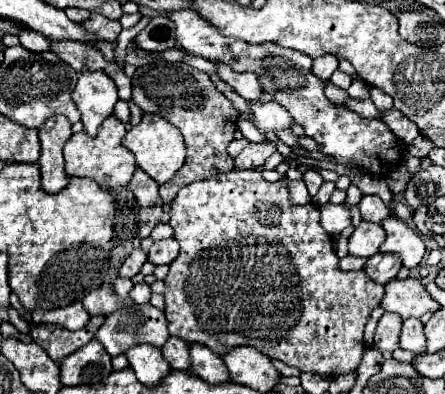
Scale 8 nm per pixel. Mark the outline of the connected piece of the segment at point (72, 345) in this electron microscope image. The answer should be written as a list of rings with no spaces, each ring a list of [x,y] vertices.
[[[96,315],[80,331],[68,331],[56,325],[42,325],[42,327],[32,327],[30,335],[38,345],[42,345],[42,349],[54,361],[62,361],[64,357],[68,357],[70,353],[78,351],[88,341],[92,341],[102,323],[104,323],[104,315]]]

